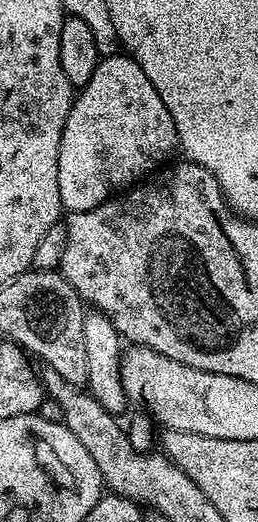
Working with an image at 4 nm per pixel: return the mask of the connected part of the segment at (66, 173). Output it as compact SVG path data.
M124 52L101 57L98 68L94 68L94 76L90 76L90 80L86 80L86 84L79 87L73 97L70 116L66 116L66 124L62 128L58 148L58 196L61 207L65 211L81 214L101 206L117 192L139 183L157 168L163 167L169 161L167 158L177 150L174 120L170 112L166 112L166 104L162 104L162 96L158 96L146 72L142 72L142 68L138 68L138 64Z

